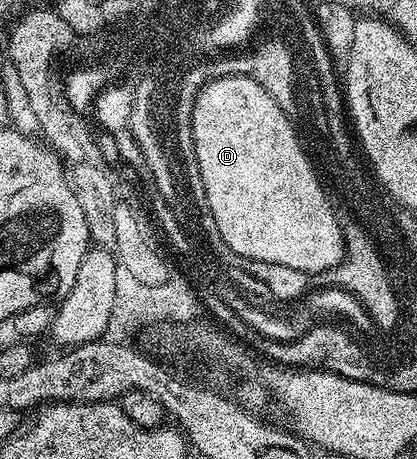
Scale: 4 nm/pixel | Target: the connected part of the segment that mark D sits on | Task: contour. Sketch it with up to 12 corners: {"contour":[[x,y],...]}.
{"contour":[[252,78],[197,89],[224,242],[303,274],[343,259],[295,125]]}

